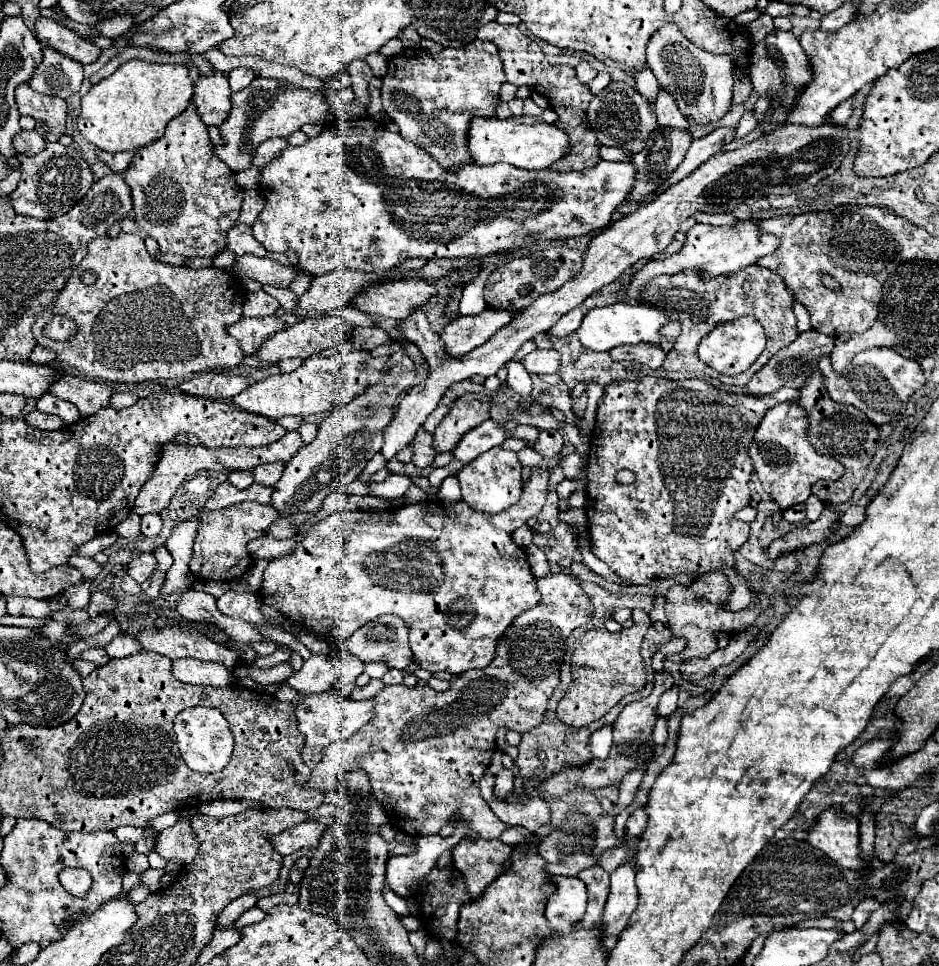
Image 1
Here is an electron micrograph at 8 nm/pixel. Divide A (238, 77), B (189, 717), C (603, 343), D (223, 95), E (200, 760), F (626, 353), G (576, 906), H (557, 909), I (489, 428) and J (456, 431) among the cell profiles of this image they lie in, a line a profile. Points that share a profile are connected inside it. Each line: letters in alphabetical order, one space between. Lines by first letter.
A
B E
C
D
F
G H
I
J

